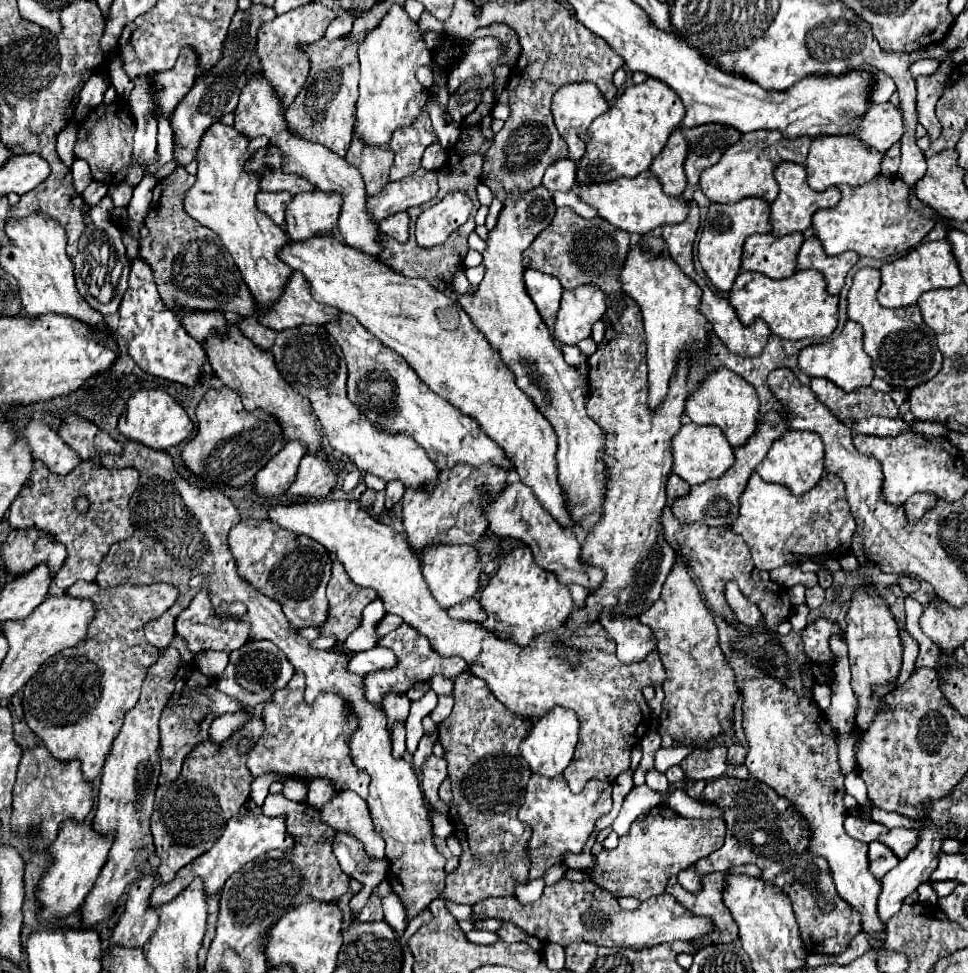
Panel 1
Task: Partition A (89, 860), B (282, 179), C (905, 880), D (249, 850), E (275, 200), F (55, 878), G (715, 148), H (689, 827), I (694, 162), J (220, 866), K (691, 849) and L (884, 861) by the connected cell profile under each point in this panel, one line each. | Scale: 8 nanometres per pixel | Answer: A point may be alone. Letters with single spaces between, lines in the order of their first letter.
A F
B
C
D J
E
G I
H K
L

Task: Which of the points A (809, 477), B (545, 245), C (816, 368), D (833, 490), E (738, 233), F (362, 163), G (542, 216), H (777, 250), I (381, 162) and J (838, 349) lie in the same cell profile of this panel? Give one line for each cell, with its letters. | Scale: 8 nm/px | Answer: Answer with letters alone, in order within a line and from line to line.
A
B
C J
D
E
F I
G
H

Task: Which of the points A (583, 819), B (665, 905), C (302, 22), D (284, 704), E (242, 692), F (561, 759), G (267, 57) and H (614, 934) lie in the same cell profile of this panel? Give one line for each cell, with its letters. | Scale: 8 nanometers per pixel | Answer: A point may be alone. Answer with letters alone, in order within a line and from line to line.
A
B H
C G
D
E
F

